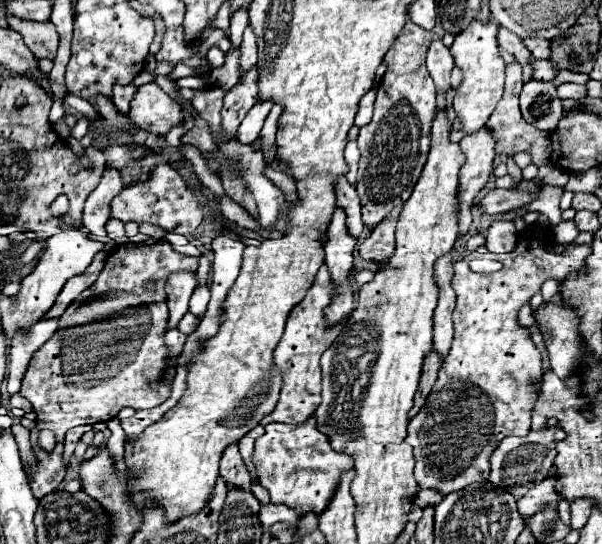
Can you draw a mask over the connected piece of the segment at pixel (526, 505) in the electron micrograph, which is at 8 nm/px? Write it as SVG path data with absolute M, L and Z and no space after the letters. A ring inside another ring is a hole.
M549 477L541 483L537 483L533 489L529 489L519 501L517 501L517 507L519 507L519 513L523 519L535 515L537 511L541 511L543 507L557 507L559 503L559 495L555 493L553 489L555 485L555 479Z

